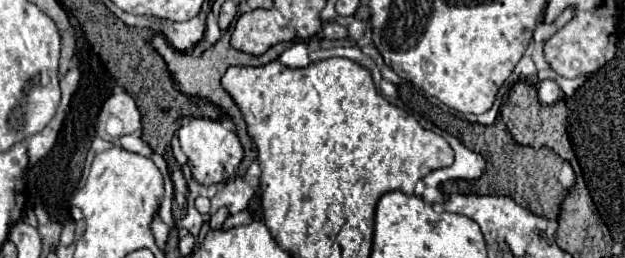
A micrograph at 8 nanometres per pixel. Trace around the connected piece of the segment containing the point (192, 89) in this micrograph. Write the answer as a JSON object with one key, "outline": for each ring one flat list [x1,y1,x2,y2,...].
{"outline":[[155,35,151,43,153,43,153,47,157,49,157,53,165,59,165,63,167,63,167,67,169,67,169,71,171,71,171,77,173,77,173,81,175,81,175,87,177,87,181,93,207,99,207,101,215,103,217,107,221,107,221,109,231,117,231,121,235,123,235,133,239,135,239,139,241,139,241,143,243,143,243,149,245,149,245,157,243,157,243,161,241,161,237,173,239,173,239,175,245,175,247,167,257,159,257,147,253,145,253,141,251,141,249,135,247,135,247,125,245,125,245,121,243,121,243,117,241,117,241,111,237,109,237,105,235,105,233,101,229,101,229,95,227,95,225,89,221,87,221,77,223,77,223,73,227,71,229,65,241,65,241,67,267,65,267,63,275,61,275,59,287,49,287,45,285,45,285,43,279,43,279,45,271,47,267,53,263,53,261,57,255,57,255,55,247,55,247,53,235,51,229,43,225,43,225,39,221,39,221,41,215,43,215,47,207,49,203,55,193,57,193,55,189,55,189,53,175,51,175,47,171,47,171,45,163,39,163,35]]}

